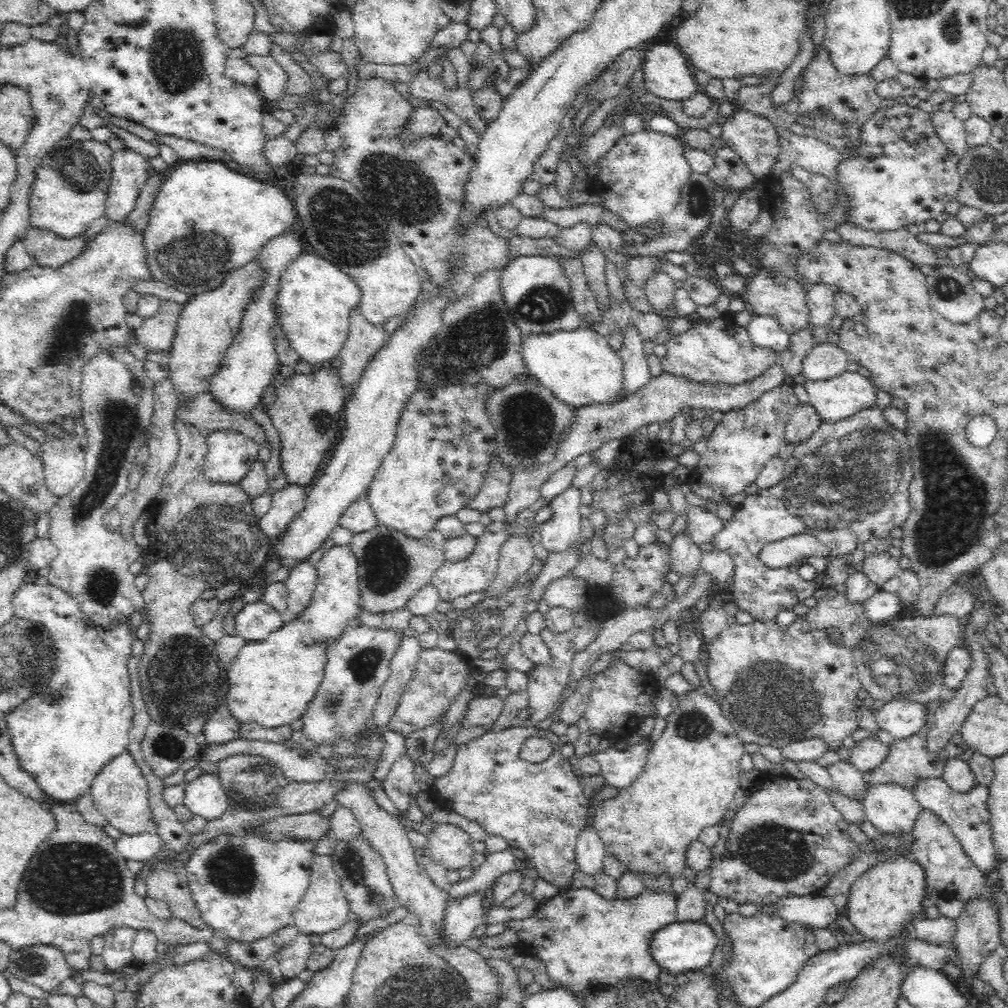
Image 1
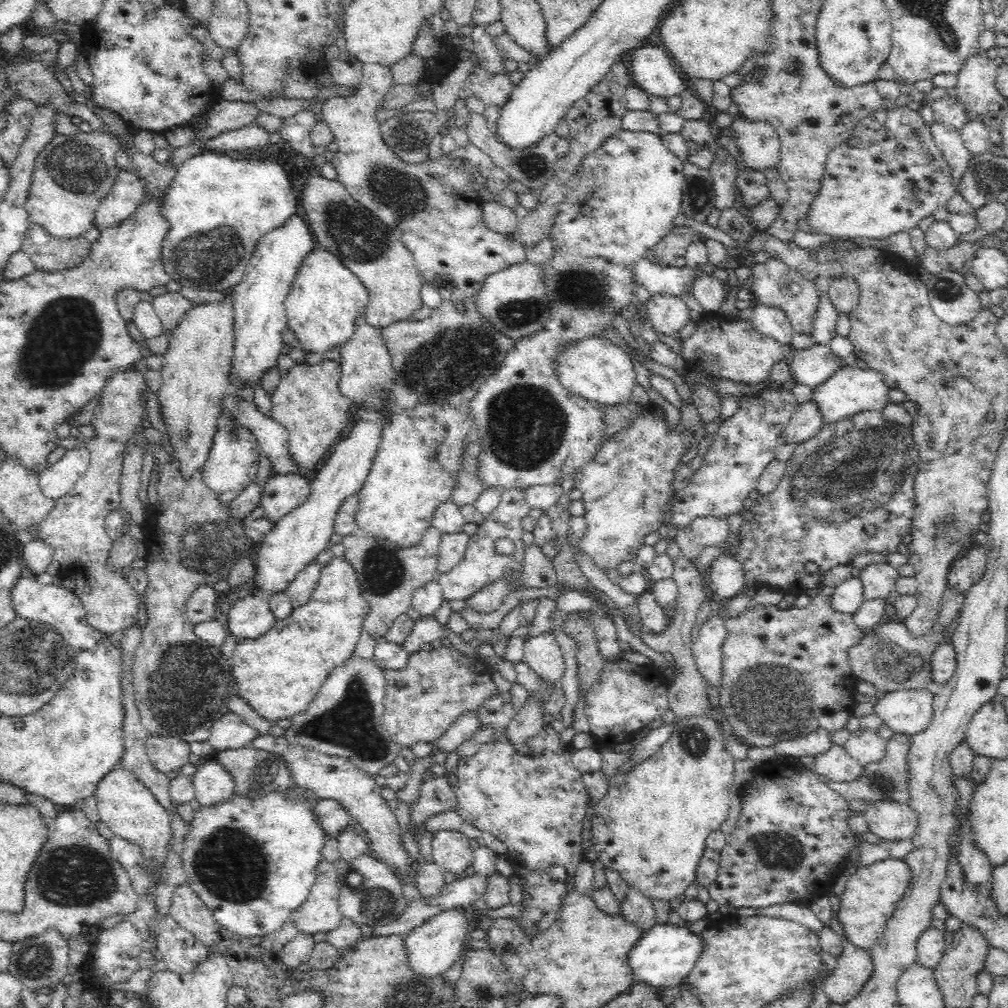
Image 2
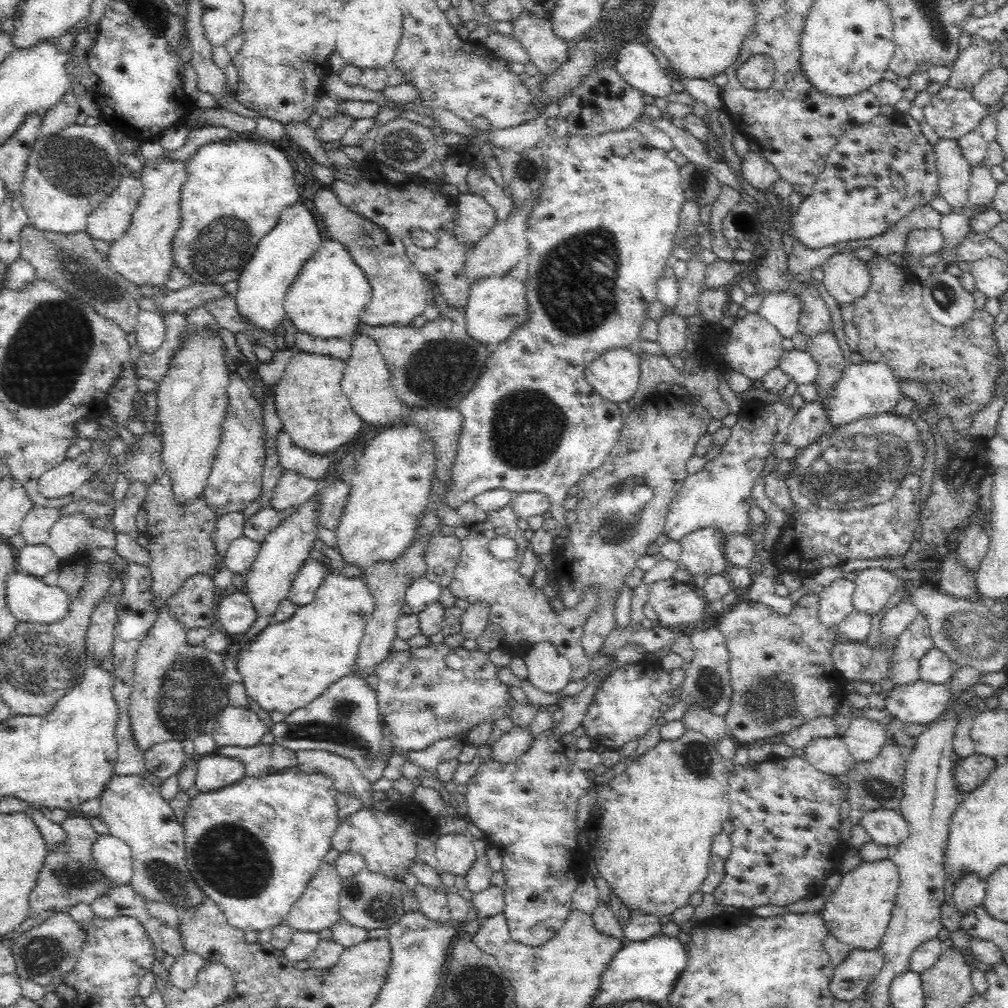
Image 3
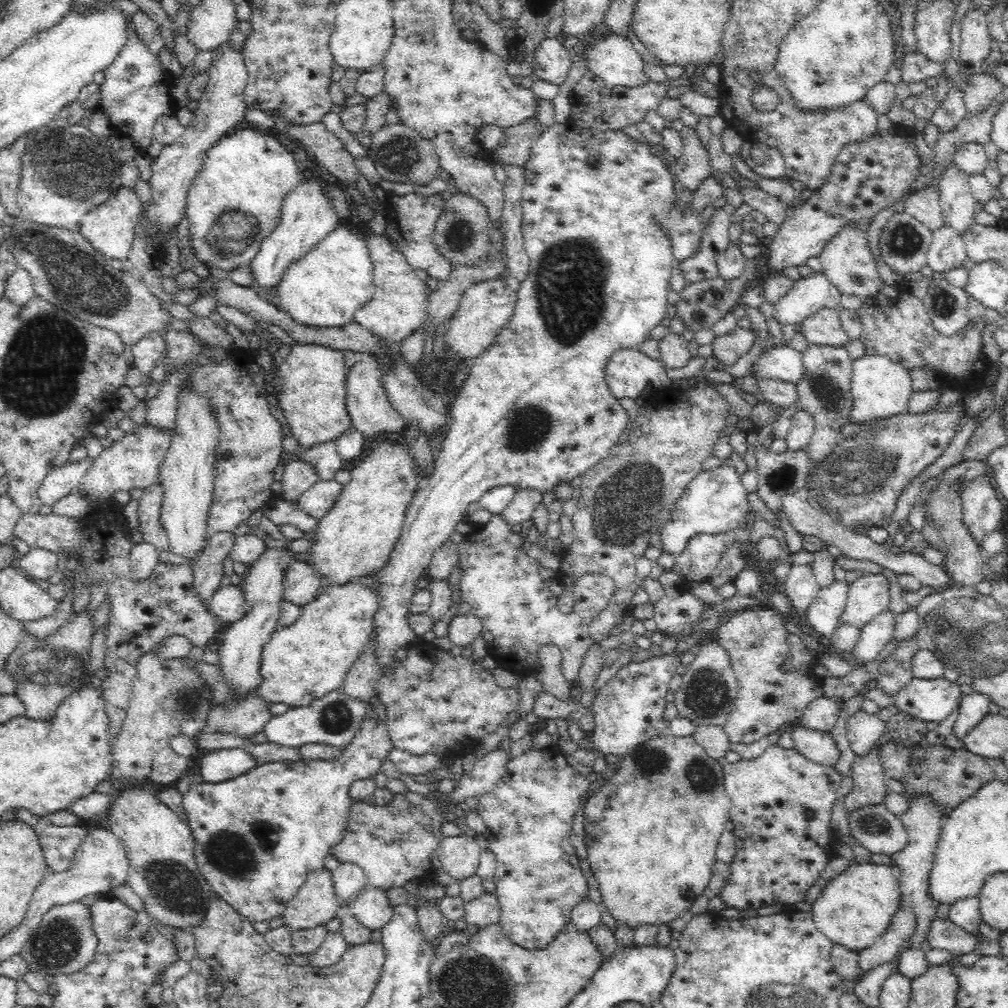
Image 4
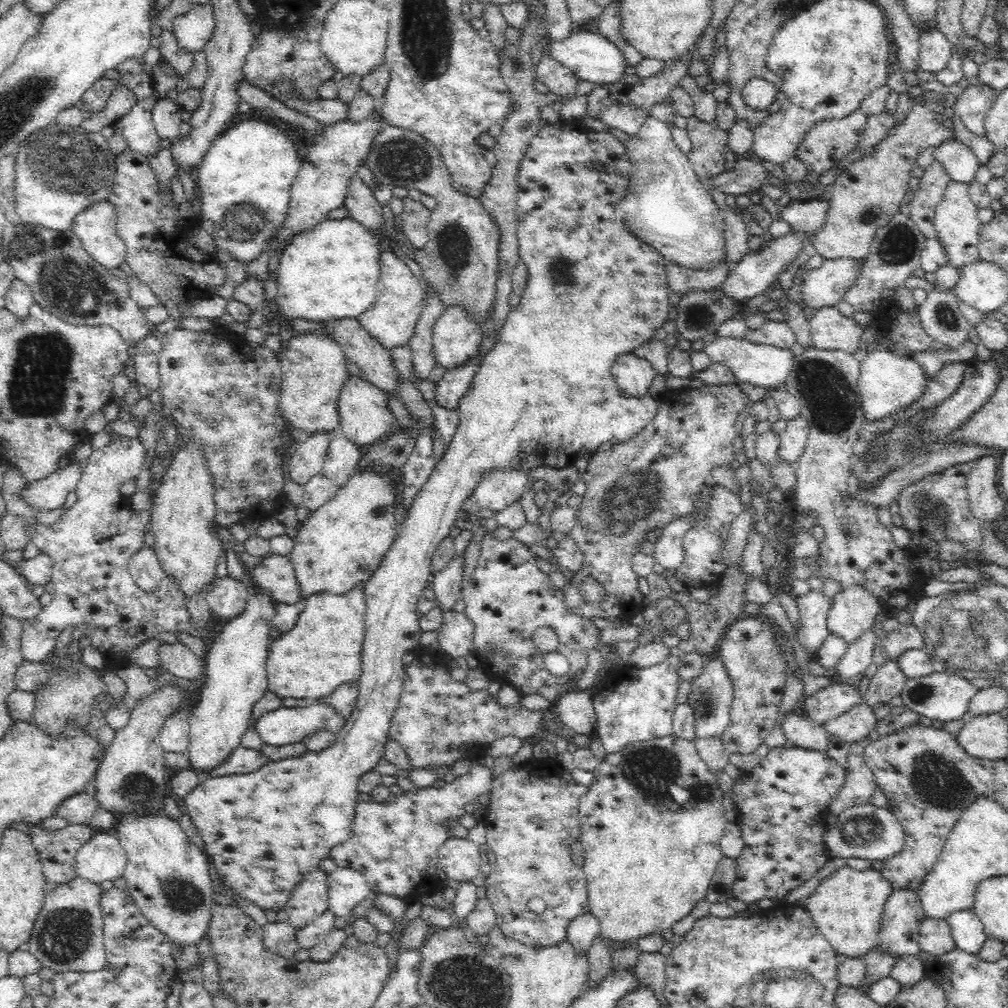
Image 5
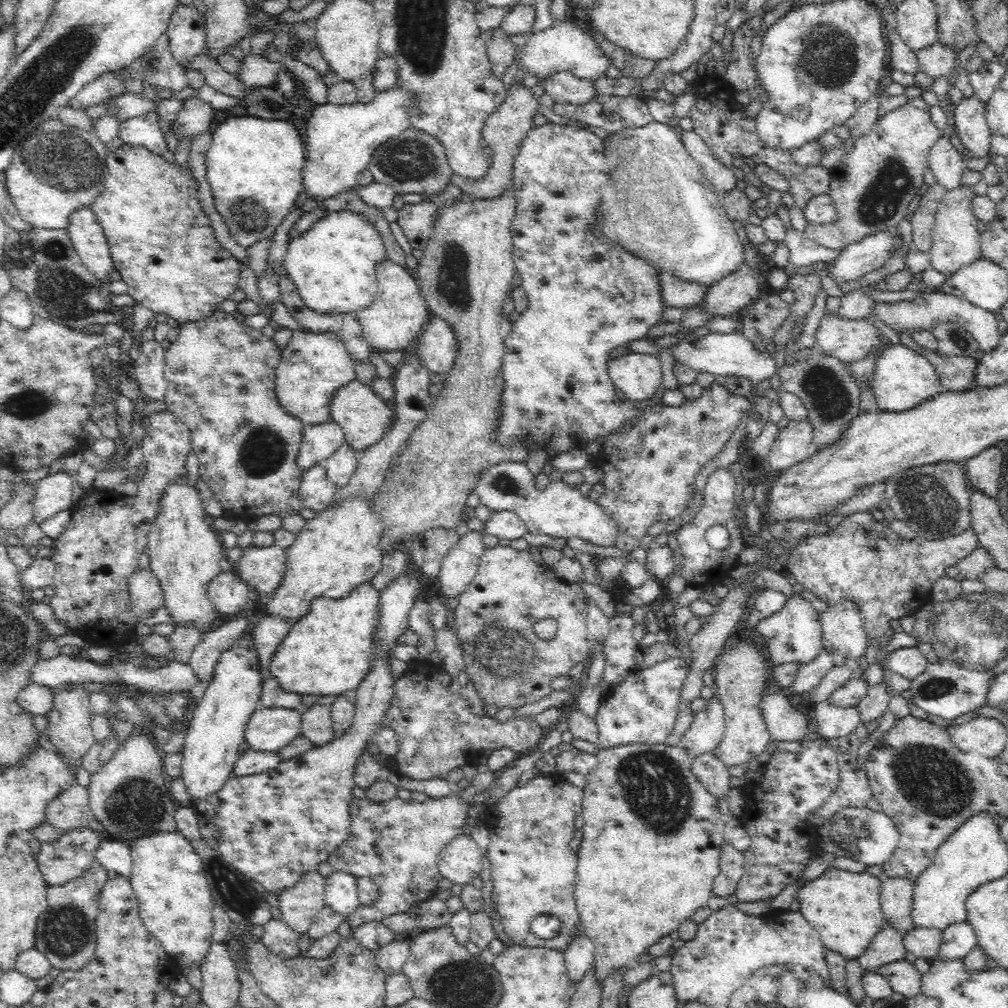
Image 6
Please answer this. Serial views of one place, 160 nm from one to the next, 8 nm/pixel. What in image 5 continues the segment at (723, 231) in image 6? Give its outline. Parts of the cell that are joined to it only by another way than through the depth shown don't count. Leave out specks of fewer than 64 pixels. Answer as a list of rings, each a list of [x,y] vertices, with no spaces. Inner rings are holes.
[[[650,115],[640,133],[624,142],[638,178],[634,178],[632,192],[620,202],[620,208],[628,214],[626,228],[654,245],[668,263],[710,268],[720,259],[724,261],[724,212],[716,208],[704,183],[698,181],[687,156],[673,143],[670,130],[670,124]]]

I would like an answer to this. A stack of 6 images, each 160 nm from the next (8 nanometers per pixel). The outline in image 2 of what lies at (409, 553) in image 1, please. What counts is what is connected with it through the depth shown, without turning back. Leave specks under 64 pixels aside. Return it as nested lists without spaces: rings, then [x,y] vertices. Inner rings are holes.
[[[429,527],[422,541],[410,548],[399,548],[385,538],[360,532],[342,539],[345,559],[353,566],[362,597],[370,606],[363,628],[378,642],[384,641],[383,634],[390,628],[393,620],[411,608],[413,593],[425,583],[436,580],[442,536],[437,529]]]

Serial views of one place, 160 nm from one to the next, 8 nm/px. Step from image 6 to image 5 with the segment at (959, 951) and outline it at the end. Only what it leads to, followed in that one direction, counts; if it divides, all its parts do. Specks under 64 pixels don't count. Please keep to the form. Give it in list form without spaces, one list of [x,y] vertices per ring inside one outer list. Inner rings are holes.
[[[974,909],[954,911],[946,919],[956,940],[956,948],[972,955],[978,954],[988,935],[984,931],[980,917],[974,913]]]

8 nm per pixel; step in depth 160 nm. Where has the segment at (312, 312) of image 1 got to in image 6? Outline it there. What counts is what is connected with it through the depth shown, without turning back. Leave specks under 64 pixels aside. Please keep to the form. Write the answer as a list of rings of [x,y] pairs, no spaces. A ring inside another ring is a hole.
[[[329,212],[310,229],[289,242],[283,258],[285,279],[295,289],[299,300],[312,312],[320,315],[355,314],[368,308],[377,294],[377,264],[386,259],[385,245],[381,234],[363,218],[353,212]]]

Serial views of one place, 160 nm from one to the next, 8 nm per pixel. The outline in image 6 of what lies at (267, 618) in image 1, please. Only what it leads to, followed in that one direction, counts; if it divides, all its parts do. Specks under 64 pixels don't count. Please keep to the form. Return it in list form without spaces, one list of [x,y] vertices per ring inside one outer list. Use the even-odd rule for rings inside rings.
[[[233,570],[215,576],[207,587],[208,601],[220,614],[236,614],[244,611],[250,600],[250,589]]]

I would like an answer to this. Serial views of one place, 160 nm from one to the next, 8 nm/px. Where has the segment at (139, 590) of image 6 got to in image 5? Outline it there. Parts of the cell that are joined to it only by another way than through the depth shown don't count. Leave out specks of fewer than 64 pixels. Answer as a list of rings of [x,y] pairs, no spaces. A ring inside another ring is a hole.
[[[150,546],[143,547],[130,558],[128,571],[140,589],[152,593],[166,575],[161,568],[157,550]]]

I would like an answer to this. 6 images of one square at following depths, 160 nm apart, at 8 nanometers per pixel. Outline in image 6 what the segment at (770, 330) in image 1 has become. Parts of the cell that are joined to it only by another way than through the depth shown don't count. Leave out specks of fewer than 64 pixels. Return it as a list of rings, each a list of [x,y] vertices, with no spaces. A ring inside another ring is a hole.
[[[890,230],[876,232],[866,236],[862,242],[854,242],[835,256],[828,266],[828,276],[834,284],[842,286],[848,282],[856,282],[864,274],[878,269],[889,258],[887,250],[894,247],[895,240],[891,240]]]

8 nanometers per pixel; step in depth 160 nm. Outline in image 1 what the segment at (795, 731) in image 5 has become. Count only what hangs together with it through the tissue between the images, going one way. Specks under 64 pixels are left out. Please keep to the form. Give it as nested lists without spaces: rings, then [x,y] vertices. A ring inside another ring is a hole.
[[[836,761],[827,764],[827,771],[835,788],[842,796],[862,803],[865,797],[866,775],[856,770],[851,763]]]

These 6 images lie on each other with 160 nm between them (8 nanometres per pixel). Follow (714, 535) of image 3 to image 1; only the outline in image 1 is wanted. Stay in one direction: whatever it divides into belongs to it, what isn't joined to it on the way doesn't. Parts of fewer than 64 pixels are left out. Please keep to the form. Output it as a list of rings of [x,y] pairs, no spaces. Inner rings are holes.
[[[692,505],[688,508],[688,523],[685,534],[688,534],[693,542],[700,546],[709,543],[714,534],[718,534],[724,528],[725,521],[708,511],[704,506]]]

